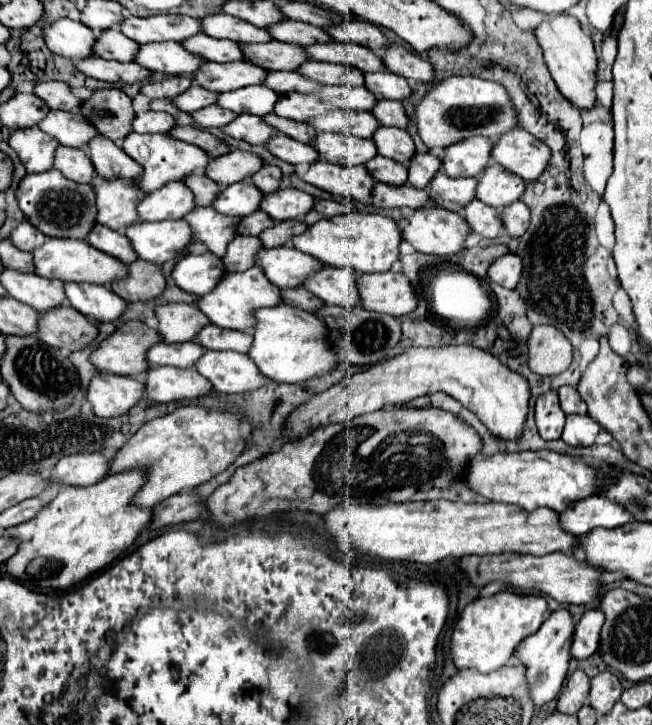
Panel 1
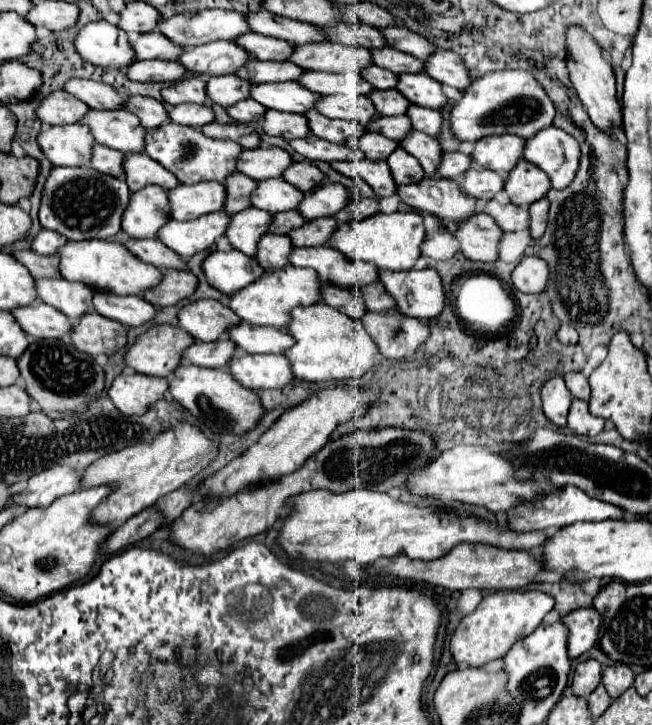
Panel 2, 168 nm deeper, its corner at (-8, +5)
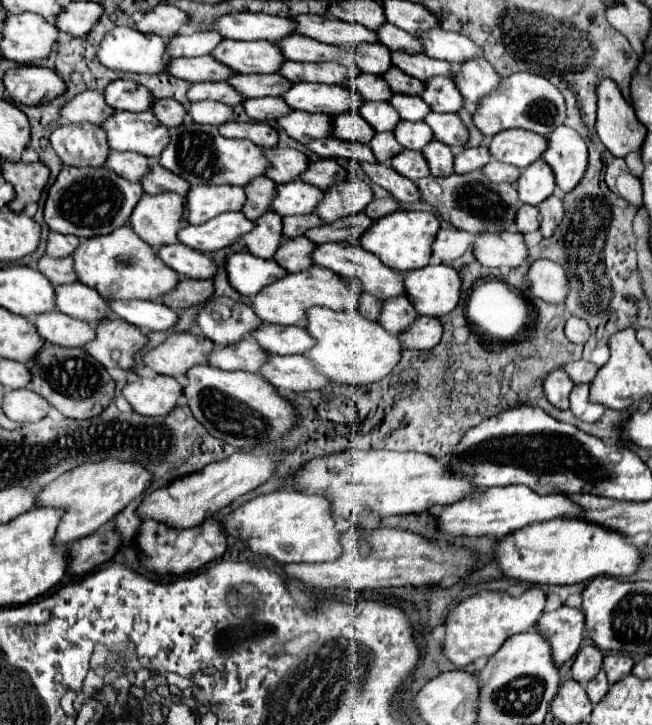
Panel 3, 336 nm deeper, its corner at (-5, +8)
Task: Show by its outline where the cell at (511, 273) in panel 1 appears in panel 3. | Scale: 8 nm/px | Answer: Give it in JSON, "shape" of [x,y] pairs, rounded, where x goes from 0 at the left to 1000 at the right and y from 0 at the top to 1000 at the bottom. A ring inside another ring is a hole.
{"shape":[[[821,359],[805,381],[811,403],[836,417],[857,419],[870,408],[870,383],[863,367],[845,359]]]}

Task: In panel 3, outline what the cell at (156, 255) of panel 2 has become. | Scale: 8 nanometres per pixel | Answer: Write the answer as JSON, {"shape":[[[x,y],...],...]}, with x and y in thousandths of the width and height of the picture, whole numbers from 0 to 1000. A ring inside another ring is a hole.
{"shape":[[[256,337],[241,342],[241,353],[265,370],[275,381],[290,381],[290,383],[327,383],[330,378],[330,364],[327,359],[305,348],[305,345],[290,345],[281,337]]]}

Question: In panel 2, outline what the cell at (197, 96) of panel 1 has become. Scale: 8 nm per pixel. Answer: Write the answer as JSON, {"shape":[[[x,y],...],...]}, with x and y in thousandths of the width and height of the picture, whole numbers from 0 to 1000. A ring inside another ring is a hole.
{"shape":[[[359,103],[325,106],[319,112],[319,134],[340,148],[353,148],[383,134],[383,117],[390,114],[371,112],[368,106],[359,106]]]}

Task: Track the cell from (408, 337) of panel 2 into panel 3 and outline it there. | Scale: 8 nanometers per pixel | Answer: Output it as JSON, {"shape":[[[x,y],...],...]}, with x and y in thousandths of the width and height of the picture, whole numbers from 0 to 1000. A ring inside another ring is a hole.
{"shape":[[[643,436],[609,466],[621,483],[658,483],[676,469],[679,450],[670,439]]]}

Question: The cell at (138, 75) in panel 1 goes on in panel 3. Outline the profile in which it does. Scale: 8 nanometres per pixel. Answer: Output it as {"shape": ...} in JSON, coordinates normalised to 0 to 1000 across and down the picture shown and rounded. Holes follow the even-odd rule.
{"shape":[[[305,77],[305,80],[268,80],[256,86],[256,102],[287,110],[293,116],[299,113],[336,113],[360,102],[357,97],[348,97],[348,91],[336,91],[324,77]]]}

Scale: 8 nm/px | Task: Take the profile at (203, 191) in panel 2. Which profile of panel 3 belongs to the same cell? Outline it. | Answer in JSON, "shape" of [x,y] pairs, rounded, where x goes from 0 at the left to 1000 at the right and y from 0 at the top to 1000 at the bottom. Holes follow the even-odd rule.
{"shape":[[[293,257],[287,268],[287,303],[290,309],[311,309],[330,295],[367,290],[367,279],[373,279],[373,259],[367,257]]]}

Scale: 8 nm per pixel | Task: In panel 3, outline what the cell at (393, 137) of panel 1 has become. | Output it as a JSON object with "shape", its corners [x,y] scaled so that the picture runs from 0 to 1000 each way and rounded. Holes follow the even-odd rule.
{"shape":[[[664,193],[646,207],[646,212],[655,218],[661,243],[695,240],[695,210],[686,199]]]}

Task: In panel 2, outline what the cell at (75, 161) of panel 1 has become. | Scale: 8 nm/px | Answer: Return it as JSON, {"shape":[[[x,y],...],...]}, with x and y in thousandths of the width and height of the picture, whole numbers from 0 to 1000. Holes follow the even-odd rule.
{"shape":[[[147,200],[144,211],[141,211],[141,230],[153,239],[163,239],[172,244],[187,244],[187,217],[190,217],[190,211],[178,208],[178,206]]]}

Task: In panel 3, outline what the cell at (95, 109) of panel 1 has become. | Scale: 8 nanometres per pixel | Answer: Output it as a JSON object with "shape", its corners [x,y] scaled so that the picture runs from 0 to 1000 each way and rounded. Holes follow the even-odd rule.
{"shape":[[[244,135],[232,143],[232,154],[238,157],[238,163],[244,166],[244,171],[256,174],[256,177],[268,177],[281,168],[281,163],[287,160],[284,146],[262,138],[262,135]]]}

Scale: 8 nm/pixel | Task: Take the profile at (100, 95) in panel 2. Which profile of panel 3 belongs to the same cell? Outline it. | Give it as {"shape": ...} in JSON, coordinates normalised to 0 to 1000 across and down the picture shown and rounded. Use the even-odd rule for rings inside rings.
{"shape":[[[176,110],[161,121],[161,141],[173,152],[198,152],[198,154],[219,154],[229,152],[235,132],[225,121],[195,110]]]}

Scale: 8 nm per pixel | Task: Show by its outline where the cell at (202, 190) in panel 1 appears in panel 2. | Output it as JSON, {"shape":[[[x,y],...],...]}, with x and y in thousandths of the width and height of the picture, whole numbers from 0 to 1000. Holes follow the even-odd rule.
{"shape":[[[359,239],[347,247],[347,280],[344,280],[344,291],[359,297],[368,294],[374,288],[383,288],[383,266],[393,261],[393,250],[371,241],[371,239]]]}

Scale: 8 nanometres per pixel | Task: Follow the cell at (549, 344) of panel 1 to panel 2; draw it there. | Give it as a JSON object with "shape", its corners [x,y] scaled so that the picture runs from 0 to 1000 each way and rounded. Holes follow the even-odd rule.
{"shape":[[[862,448],[856,454],[856,468],[859,473],[887,473],[887,459],[877,448]]]}

